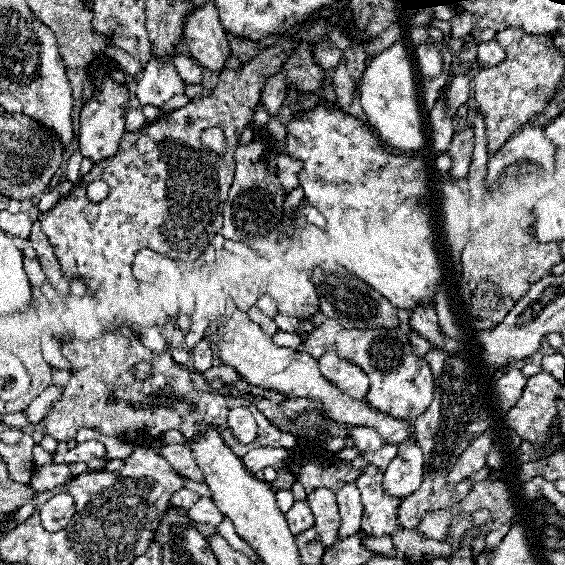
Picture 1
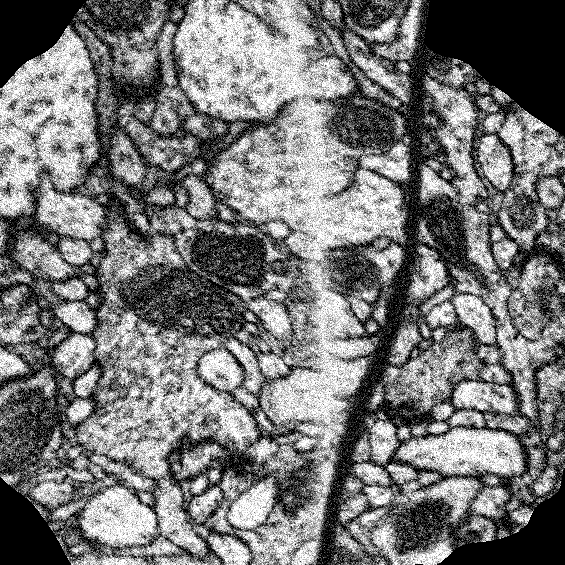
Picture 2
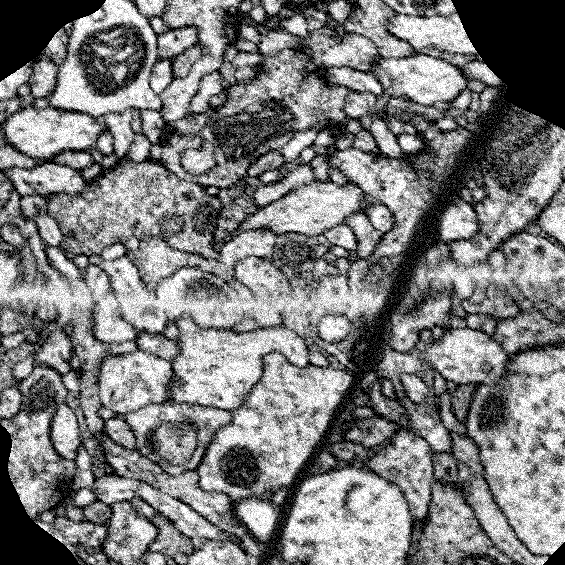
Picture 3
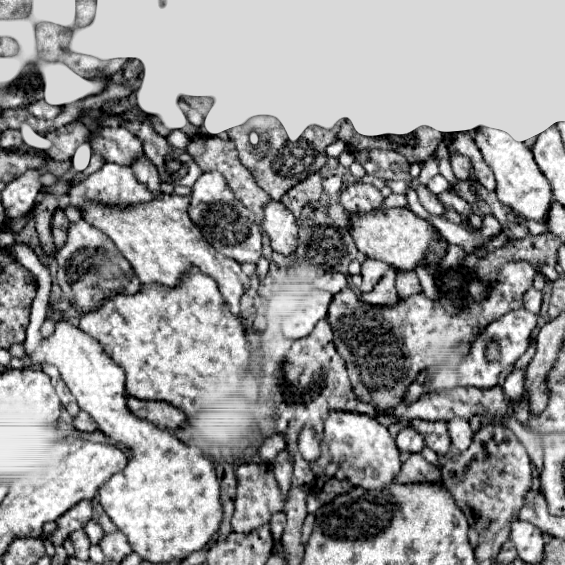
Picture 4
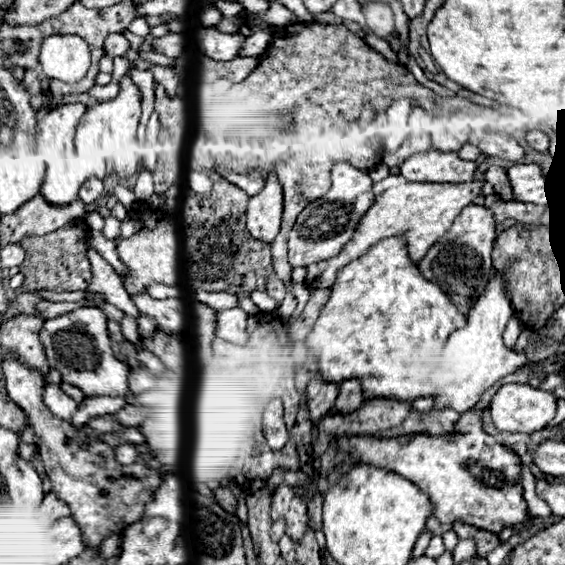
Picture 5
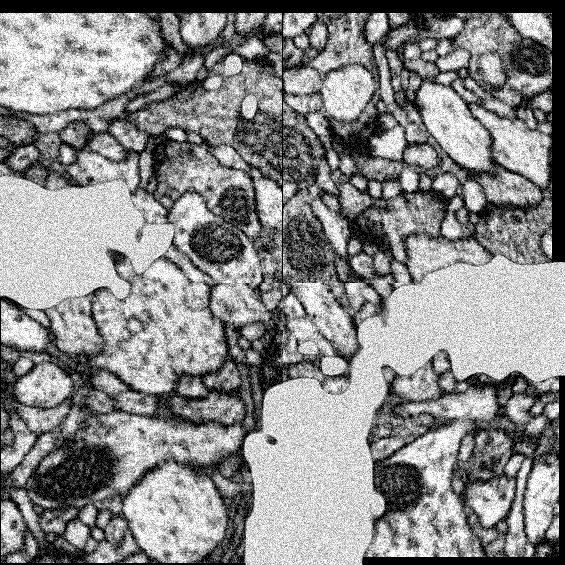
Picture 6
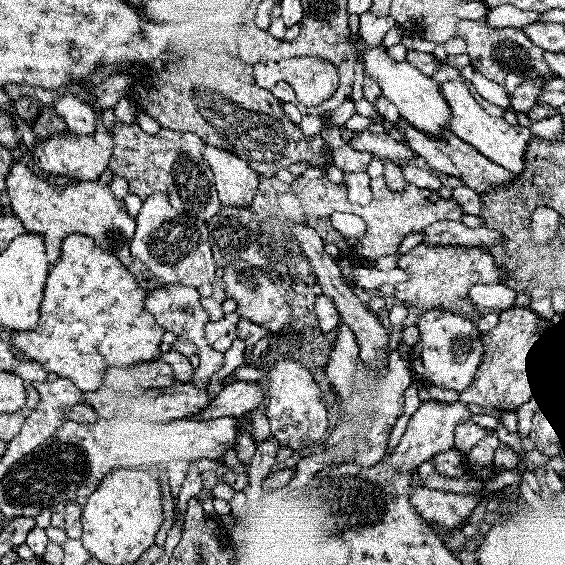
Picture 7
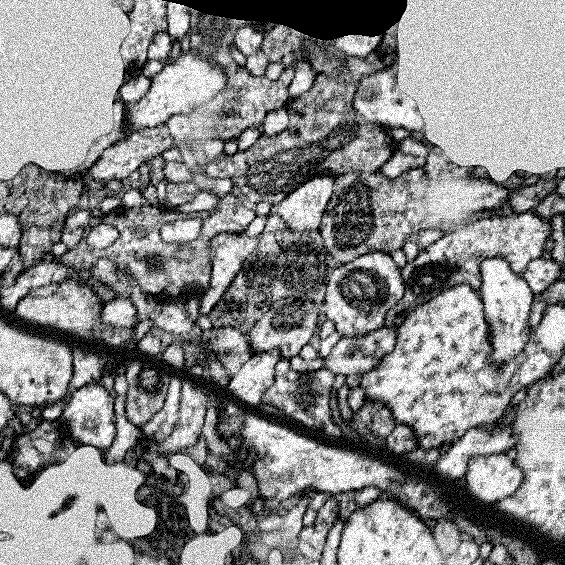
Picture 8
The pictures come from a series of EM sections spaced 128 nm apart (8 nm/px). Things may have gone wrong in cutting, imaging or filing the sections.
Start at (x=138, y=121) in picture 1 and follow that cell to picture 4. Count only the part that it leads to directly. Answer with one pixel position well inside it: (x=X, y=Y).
(x=462, y=436)

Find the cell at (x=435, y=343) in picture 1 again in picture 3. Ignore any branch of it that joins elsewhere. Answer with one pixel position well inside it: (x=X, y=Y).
(x=159, y=345)

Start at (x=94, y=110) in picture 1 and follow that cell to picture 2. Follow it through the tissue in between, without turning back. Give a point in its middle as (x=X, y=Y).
(x=71, y=358)

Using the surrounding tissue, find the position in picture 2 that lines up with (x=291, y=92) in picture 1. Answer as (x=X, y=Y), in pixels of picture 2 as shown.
(x=146, y=174)

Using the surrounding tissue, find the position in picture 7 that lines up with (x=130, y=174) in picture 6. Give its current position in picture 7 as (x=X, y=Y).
(x=98, y=174)

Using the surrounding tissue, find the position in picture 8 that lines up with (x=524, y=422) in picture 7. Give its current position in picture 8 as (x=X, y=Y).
(x=3, y=413)

